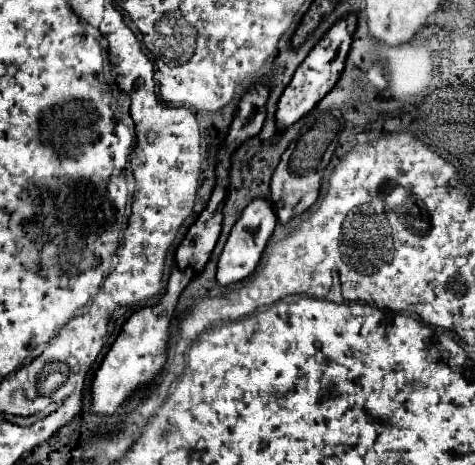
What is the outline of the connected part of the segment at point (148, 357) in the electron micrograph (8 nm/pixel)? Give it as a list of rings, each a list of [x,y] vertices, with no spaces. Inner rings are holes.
[[[173,267],[171,277],[167,281],[167,289],[161,297],[161,303],[151,305],[151,307],[143,307],[127,319],[117,341],[109,349],[103,365],[99,367],[99,371],[95,375],[95,381],[93,381],[93,411],[95,413],[113,415],[117,411],[117,407],[121,403],[125,403],[125,399],[133,393],[133,389],[149,383],[161,371],[161,367],[167,361],[169,325],[171,325],[171,319],[173,319],[173,313],[177,307],[177,299],[181,295],[181,291],[193,279],[193,273],[195,271],[191,267],[187,267],[187,269]]]

